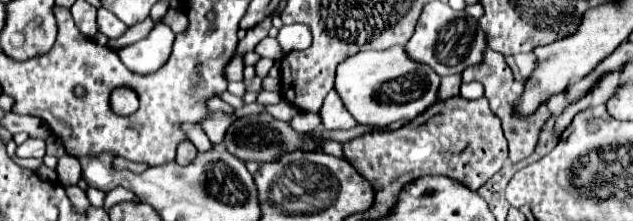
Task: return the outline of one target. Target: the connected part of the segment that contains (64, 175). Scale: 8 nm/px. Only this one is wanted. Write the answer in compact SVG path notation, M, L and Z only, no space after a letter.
M64 155L58 159L56 172L61 184L76 185L82 177L80 161L70 155Z

